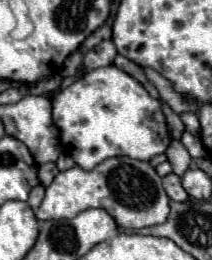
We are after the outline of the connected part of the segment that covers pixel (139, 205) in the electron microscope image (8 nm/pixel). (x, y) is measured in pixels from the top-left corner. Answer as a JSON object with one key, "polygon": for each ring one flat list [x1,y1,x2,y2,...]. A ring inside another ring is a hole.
{"polygon":[[117,156,107,158,89,172,81,166,73,166,71,170,59,172,51,186,47,186,45,198,35,214,39,220,61,220,75,218,87,208,103,208,115,218,121,228,139,230,145,226,163,224,167,220,169,198,163,190,161,176,155,172,153,166,149,166,149,162]]}

